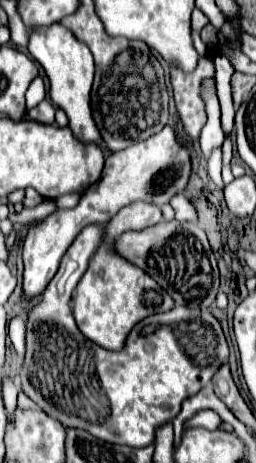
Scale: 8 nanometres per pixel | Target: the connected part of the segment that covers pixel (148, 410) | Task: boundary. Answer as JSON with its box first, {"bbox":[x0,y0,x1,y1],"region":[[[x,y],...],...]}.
{"bbox":[16,225,228,447],"region":[[[90,225],[82,229],[82,233],[74,239],[66,255],[62,257],[58,273],[44,289],[42,301],[30,309],[26,319],[26,355],[24,363],[18,369],[16,381],[24,383],[22,387],[24,393],[46,415],[58,419],[66,429],[84,429],[102,441],[118,445],[146,447],[154,441],[154,431],[178,415],[182,401],[196,395],[218,371],[218,365],[228,361],[228,343],[220,323],[216,321],[214,315],[210,315],[210,311],[182,309],[182,307],[174,307],[172,311],[156,313],[138,321],[132,327],[120,351],[110,351],[88,341],[76,327],[68,297],[72,297],[74,287],[78,285],[82,273],[86,271],[86,265],[90,263],[90,257],[94,255],[100,241],[102,241],[100,225]]]}

